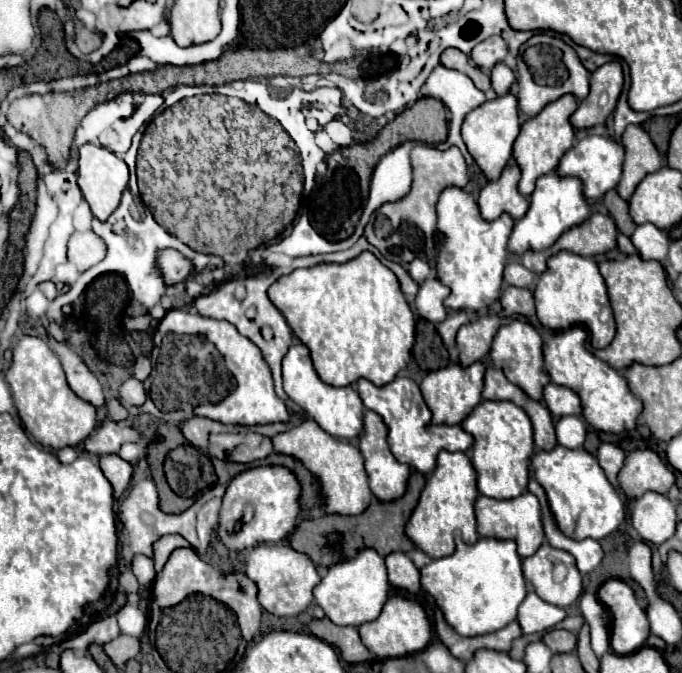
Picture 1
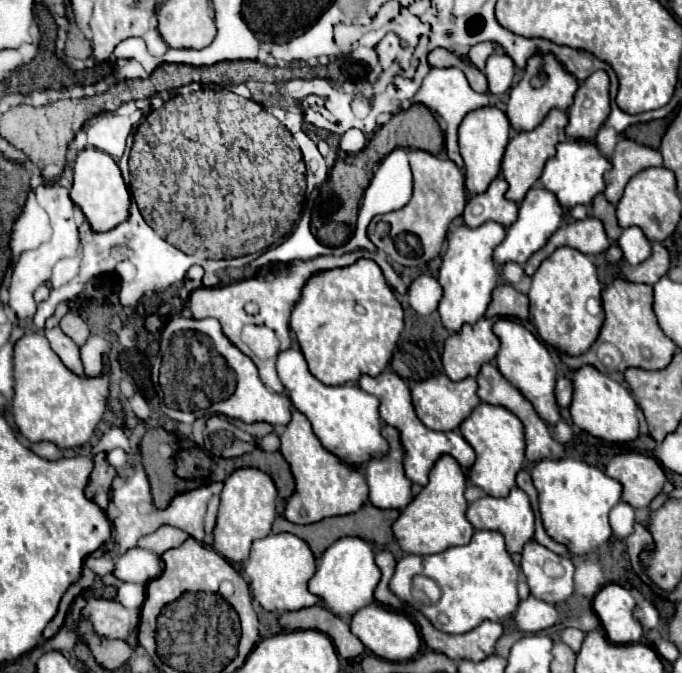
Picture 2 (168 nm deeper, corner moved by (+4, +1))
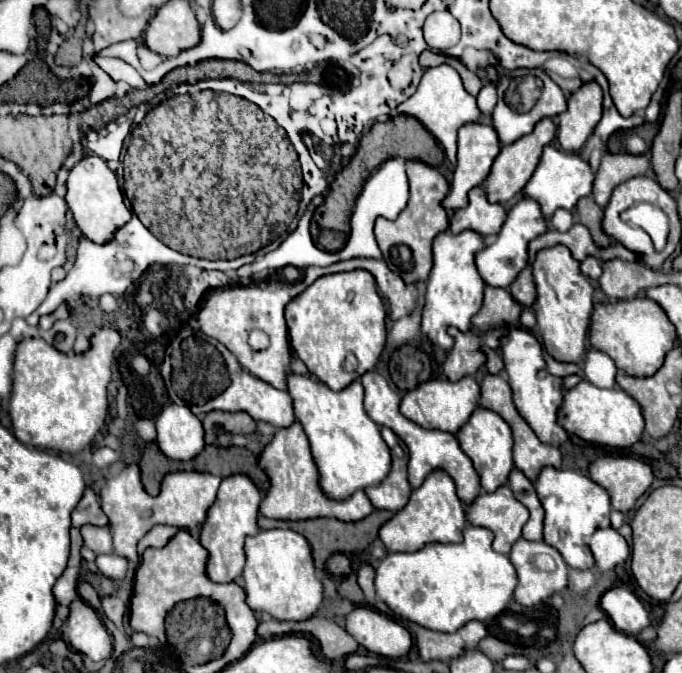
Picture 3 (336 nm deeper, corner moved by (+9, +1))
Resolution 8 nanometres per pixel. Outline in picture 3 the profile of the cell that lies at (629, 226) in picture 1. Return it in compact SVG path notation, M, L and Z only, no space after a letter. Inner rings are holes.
M585 197L577 203L577 217L585 227L589 227L589 233L593 235L593 241L597 243L597 247L609 247L611 245L611 239L601 229L603 209L591 197Z

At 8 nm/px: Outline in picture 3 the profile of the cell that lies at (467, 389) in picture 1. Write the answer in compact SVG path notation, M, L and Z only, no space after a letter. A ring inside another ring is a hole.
M467 375L459 381L449 381L445 377L441 379L429 379L425 383L419 383L415 389L407 391L405 397L401 399L401 413L411 419L413 423L425 427L425 429L439 429L439 431L447 431L447 433L457 433L469 419L469 415L475 411L477 401L479 401L479 383L475 381L475 377Z

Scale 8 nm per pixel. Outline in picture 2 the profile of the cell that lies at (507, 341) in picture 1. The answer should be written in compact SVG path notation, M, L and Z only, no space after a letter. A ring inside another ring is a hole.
M499 318L494 327L494 335L500 339L500 351L496 355L496 365L502 371L502 375L522 391L526 399L534 405L538 415L542 415L544 421L554 425L562 415L554 399L554 385L556 385L556 365L550 357L550 351L546 345L527 329L520 321L512 318Z

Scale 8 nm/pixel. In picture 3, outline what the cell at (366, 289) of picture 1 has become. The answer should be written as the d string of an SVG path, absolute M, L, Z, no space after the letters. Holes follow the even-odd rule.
M363 269L319 277L285 309L291 347L307 369L333 391L345 389L375 367L385 345L385 317L375 279Z

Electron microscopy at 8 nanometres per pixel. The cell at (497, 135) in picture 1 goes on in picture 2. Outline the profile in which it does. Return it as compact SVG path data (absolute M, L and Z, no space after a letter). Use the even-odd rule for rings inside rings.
M496 105L480 107L478 111L470 111L470 115L462 119L462 127L458 127L458 137L460 137L460 155L466 167L466 189L470 193L484 193L486 187L492 183L492 179L498 177L500 173L502 155L510 139L510 121L506 113Z

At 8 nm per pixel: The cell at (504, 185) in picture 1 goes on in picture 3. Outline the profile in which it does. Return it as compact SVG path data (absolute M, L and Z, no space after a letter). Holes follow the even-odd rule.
M473 187L473 191L469 191L469 205L453 211L449 229L453 233L471 229L483 237L493 237L501 229L503 221L505 209L501 205L491 205L485 199L483 187Z

